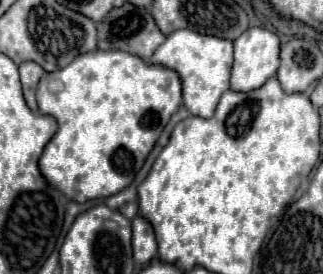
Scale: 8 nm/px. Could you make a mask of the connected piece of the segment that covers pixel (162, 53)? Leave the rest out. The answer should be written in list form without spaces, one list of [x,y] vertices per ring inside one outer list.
[[[175,30],[167,40],[155,50],[149,60],[151,64],[167,66],[179,72],[183,80],[183,104],[185,108],[199,118],[211,118],[221,94],[229,88],[231,64],[233,64],[233,42],[225,38],[215,38],[199,34],[193,30]]]

